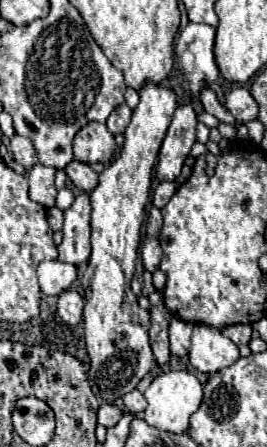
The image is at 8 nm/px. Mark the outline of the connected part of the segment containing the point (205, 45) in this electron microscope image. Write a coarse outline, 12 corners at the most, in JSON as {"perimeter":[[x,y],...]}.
{"perimeter":[[189,23],[175,45],[191,89],[219,77],[215,27]]}

